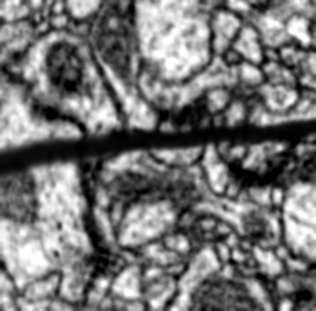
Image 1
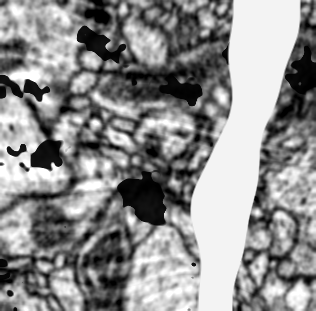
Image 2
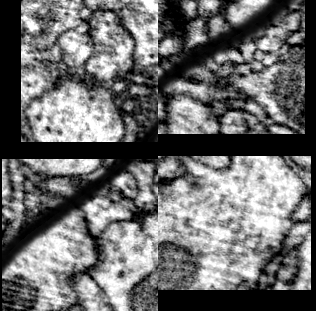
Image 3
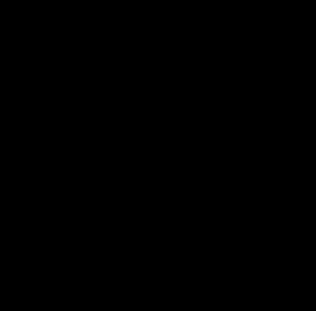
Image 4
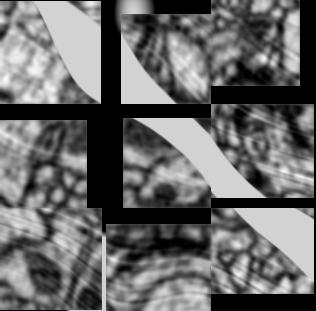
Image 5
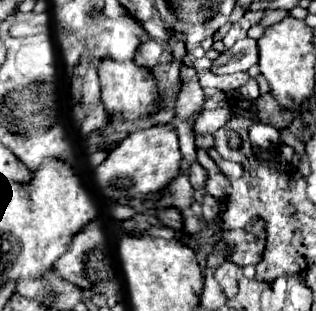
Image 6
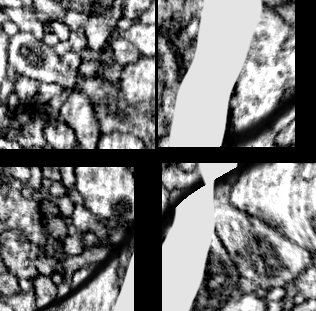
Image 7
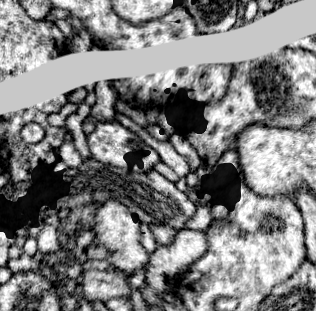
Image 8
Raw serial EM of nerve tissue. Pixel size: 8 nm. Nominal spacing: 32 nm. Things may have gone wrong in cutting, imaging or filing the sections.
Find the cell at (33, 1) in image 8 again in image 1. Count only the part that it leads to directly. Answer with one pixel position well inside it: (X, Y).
(281, 91)

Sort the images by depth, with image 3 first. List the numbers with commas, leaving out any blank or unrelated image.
3, 6, 7, 1, 5, 2, 8

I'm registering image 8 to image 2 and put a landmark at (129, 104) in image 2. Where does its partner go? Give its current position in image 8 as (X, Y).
(156, 186)

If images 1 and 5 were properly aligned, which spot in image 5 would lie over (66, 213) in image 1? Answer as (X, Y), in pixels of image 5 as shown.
(47, 95)

